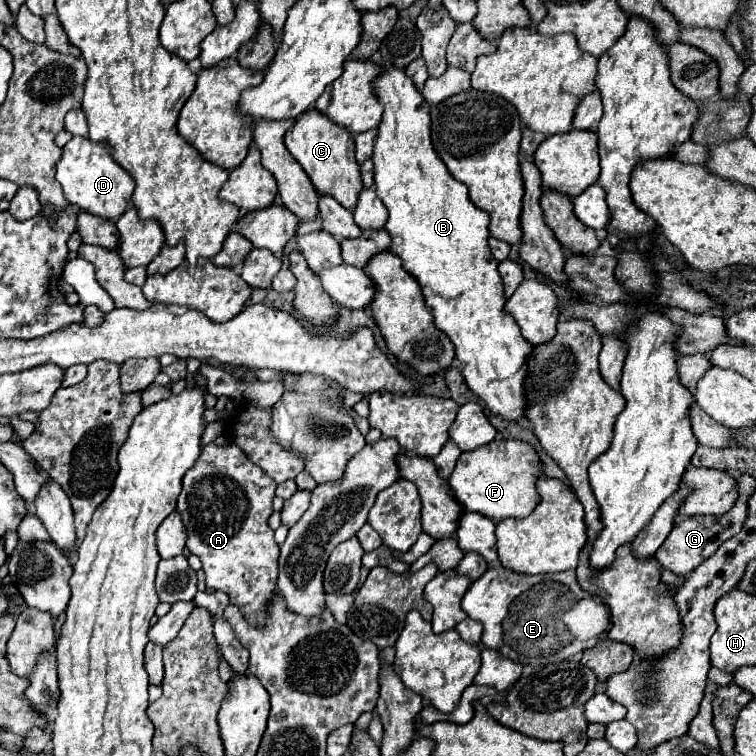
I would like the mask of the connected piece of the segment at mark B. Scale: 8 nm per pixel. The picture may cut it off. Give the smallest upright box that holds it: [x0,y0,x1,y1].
[373,67,533,421]

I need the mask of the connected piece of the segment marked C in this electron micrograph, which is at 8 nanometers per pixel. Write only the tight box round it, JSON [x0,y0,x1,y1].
[285,109,363,211]

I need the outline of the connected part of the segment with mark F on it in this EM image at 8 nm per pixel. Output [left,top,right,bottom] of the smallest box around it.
[431,439,543,523]

